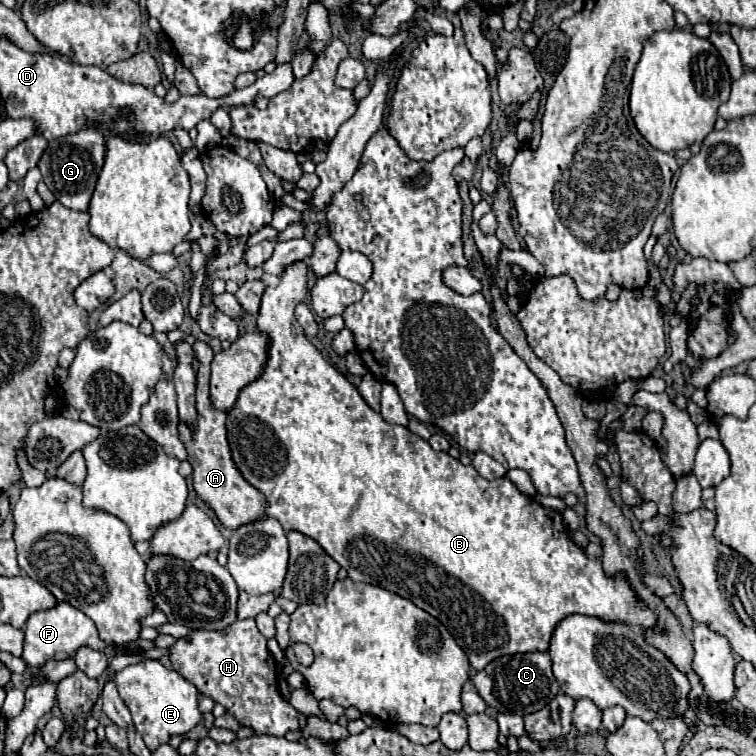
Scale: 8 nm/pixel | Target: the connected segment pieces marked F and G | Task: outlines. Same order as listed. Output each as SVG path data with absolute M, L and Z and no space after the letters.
M58 602L54 608L38 610L28 618L22 658L28 662L30 668L38 668L38 666L46 664L48 660L74 658L76 650L80 650L82 646L88 646L92 650L104 650L104 648L110 648L112 644L98 636L94 622L84 612L70 606L68 602Z
M94 128L80 130L76 134L60 136L52 142L48 142L48 148L44 150L38 168L42 172L44 184L50 188L50 192L56 196L58 202L62 202L70 210L88 210L90 196L96 186L98 170L102 170L104 162L104 134Z

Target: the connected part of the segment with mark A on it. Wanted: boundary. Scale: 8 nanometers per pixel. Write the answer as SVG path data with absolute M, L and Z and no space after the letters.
M196 340L196 344L192 346L198 360L202 362L200 370L198 370L198 388L196 388L196 410L198 410L198 420L196 420L196 426L194 430L186 430L186 426L178 426L180 430L180 440L184 442L186 450L188 450L188 462L192 464L194 472L192 472L192 478L194 478L194 490L198 492L198 496L208 502L212 506L212 510L216 512L218 520L234 530L242 524L248 524L248 522L254 522L258 518L264 516L264 506L266 506L266 500L264 496L254 488L250 486L242 474L238 474L232 458L230 458L230 448L228 448L228 442L226 442L226 412L220 412L220 410L214 410L210 406L210 398L208 398L208 378L210 378L210 362L212 362L212 348L206 344L206 342L200 342Z

